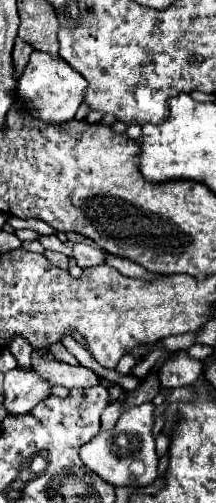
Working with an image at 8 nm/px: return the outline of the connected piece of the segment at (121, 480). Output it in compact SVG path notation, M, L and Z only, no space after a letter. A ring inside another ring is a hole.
M143 403L139 407L127 409L111 431L99 431L89 443L83 445L81 461L113 487L151 485L157 479L157 465L159 465L159 457L155 451L155 437L153 437L153 425L155 425L153 413L155 413L153 403ZM111 439L113 447L115 445L121 447L121 457L115 455L115 451L111 453Z

